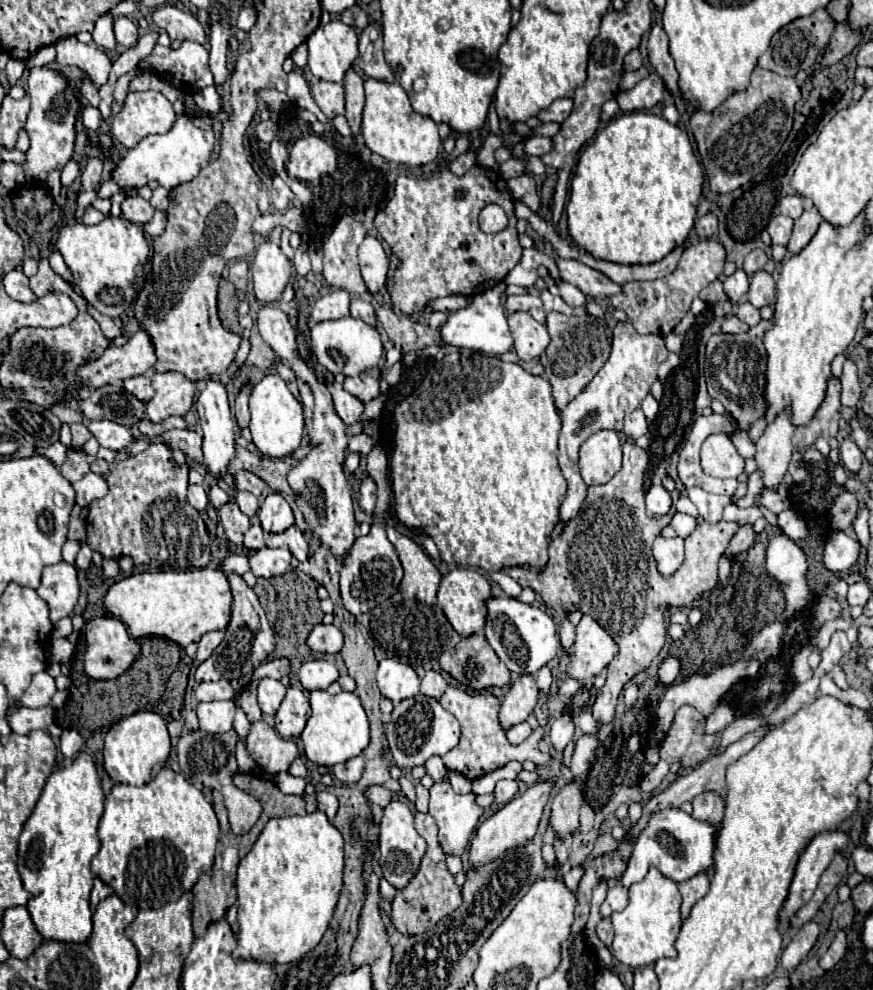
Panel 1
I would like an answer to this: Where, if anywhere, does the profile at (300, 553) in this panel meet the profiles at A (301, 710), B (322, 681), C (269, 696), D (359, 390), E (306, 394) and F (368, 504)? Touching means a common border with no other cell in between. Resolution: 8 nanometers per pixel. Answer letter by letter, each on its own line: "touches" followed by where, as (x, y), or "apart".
A: apart
B: apart
C: apart
D: apart
E: apart
F: apart

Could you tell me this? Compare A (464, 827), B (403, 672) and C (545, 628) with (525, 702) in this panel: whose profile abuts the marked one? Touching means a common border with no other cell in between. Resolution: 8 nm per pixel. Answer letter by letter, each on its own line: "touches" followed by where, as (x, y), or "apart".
A: apart
B: apart
C: touches (526, 674)

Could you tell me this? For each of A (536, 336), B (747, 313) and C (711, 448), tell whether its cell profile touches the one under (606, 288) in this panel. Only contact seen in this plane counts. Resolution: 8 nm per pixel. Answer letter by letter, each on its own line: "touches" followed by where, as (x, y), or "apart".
A: apart
B: apart
C: apart

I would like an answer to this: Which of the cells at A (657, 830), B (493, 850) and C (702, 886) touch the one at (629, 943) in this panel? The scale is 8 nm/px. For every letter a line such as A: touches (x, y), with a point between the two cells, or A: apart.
A: touches (660, 874)
B: apart
C: touches (681, 900)

